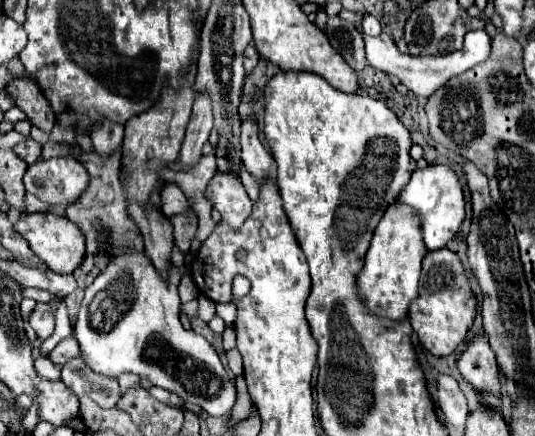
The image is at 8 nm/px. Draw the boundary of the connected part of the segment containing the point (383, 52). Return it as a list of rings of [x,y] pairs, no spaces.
[[[361,30],[361,36],[363,36],[365,48],[367,48],[367,62],[377,70],[397,76],[401,80],[401,84],[405,84],[411,92],[415,92],[421,98],[429,98],[429,94],[439,90],[441,86],[445,86],[445,82],[449,82],[449,78],[459,76],[459,74],[475,68],[477,64],[485,62],[485,58],[489,56],[489,50],[491,50],[491,38],[487,36],[485,30],[469,30],[465,36],[465,46],[447,56],[409,56],[409,54],[399,52],[399,48],[395,46],[395,42],[389,34],[379,34],[379,38],[369,38]]]

